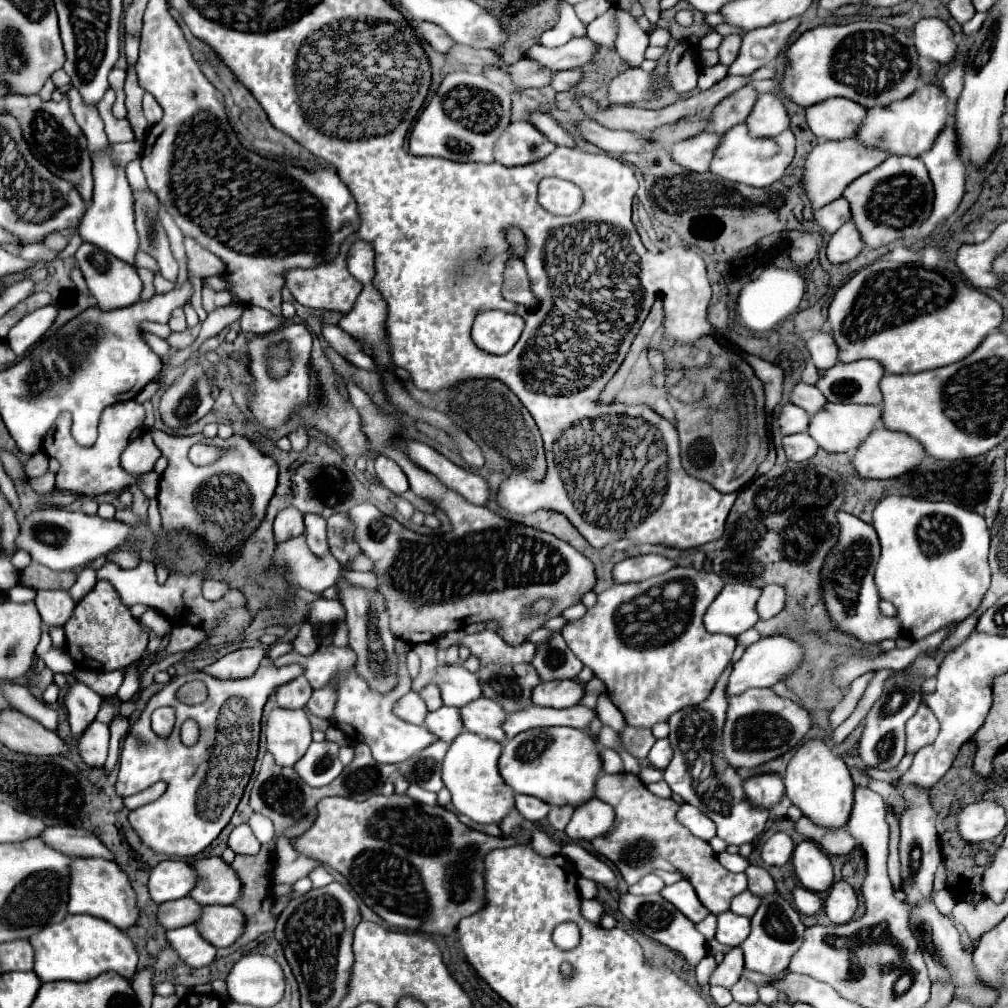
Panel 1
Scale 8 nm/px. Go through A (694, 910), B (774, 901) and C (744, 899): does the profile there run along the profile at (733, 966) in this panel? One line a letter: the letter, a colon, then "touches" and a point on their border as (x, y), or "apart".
A: apart
B: touches (743, 956)
C: apart

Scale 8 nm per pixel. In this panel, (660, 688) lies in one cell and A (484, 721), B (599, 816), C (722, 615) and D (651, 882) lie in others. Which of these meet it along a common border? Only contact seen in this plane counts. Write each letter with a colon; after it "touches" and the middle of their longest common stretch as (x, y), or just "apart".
A: apart
B: apart
C: touches (704, 614)
D: apart

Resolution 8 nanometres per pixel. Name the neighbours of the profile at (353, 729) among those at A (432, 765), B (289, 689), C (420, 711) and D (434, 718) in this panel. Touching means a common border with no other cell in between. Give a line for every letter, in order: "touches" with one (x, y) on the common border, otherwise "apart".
A: touches (418, 752)
B: touches (308, 681)
C: touches (400, 717)
D: touches (430, 732)

